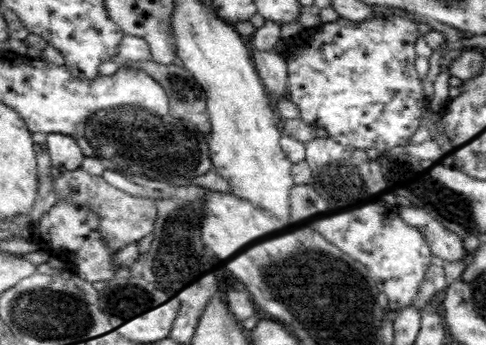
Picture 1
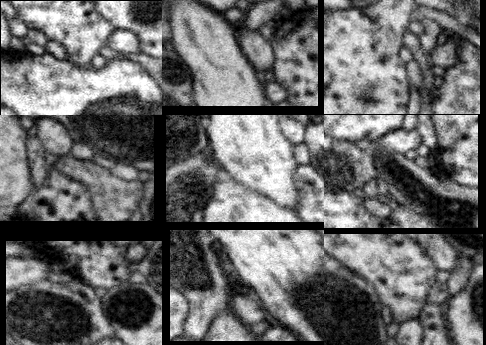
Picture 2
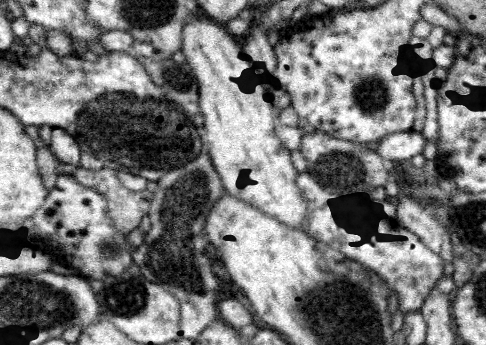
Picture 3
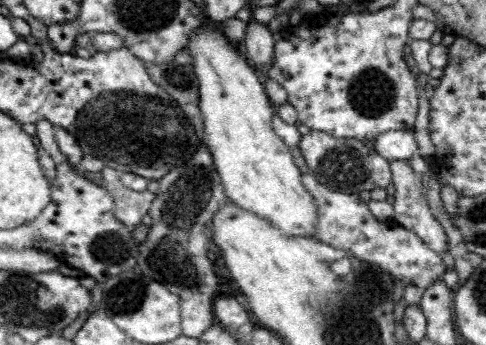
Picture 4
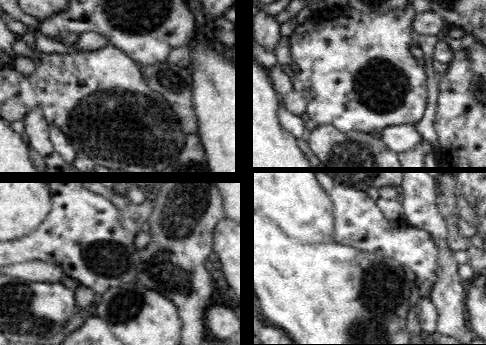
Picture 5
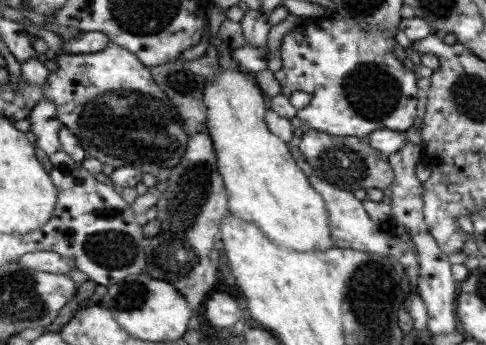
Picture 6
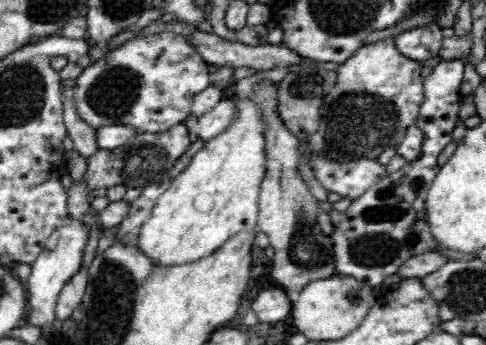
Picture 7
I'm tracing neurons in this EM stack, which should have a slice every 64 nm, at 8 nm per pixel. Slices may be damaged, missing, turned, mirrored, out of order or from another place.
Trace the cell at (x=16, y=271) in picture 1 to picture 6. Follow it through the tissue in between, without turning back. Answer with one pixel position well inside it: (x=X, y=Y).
(x=50, y=262)

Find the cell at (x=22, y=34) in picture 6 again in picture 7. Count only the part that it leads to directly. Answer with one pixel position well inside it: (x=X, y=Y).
(x=458, y=48)

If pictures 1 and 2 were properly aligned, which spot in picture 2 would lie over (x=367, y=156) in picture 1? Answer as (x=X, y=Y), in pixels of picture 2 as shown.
(x=354, y=146)

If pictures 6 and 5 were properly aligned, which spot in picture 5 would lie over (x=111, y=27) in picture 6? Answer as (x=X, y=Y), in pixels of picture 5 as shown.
(x=103, y=26)

